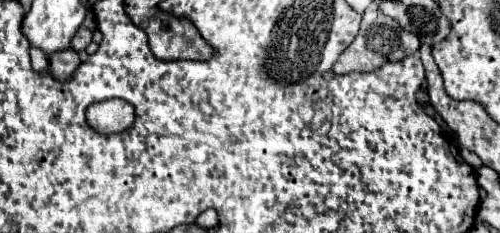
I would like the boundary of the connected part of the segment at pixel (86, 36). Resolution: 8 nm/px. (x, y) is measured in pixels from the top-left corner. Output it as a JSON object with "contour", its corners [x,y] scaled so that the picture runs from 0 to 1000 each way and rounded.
{"contour":[[[160,112],[160,129],[152,137],[152,155],[148,155],[148,172],[144,172],[144,206],[148,206],[152,223],[164,223],[164,215],[176,206],[180,180],[184,180],[184,137],[180,137],[176,120]]]}

